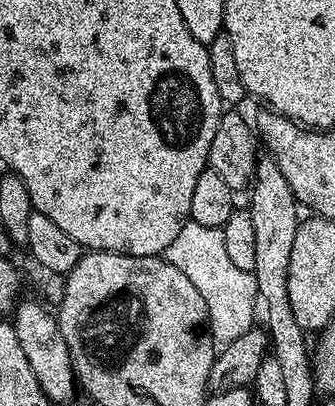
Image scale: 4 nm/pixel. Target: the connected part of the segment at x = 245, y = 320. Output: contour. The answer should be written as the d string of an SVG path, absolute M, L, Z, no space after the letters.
M188 221L165 251L166 261L179 268L204 298L207 326L217 344L238 339L253 328L254 311L258 309L258 288L253 273L241 271L229 261L222 229L203 227Z

